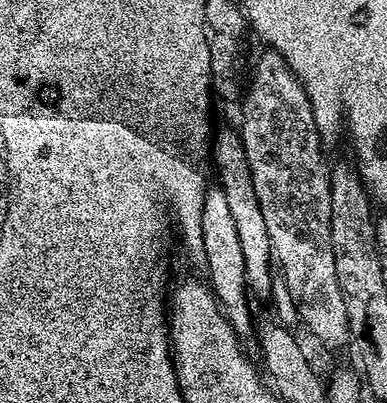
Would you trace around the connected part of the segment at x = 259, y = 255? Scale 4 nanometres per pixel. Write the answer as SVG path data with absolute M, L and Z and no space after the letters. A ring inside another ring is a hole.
M225 127L216 132L212 142L213 159L217 162L217 173L221 177L219 186L225 191L232 219L239 231L240 248L246 257L246 285L250 296L268 300L275 278L275 260L273 246L267 237L267 224L263 221L263 209L259 209L259 197L255 197L255 181L251 177L251 169L245 160L245 145L241 141L240 130Z

